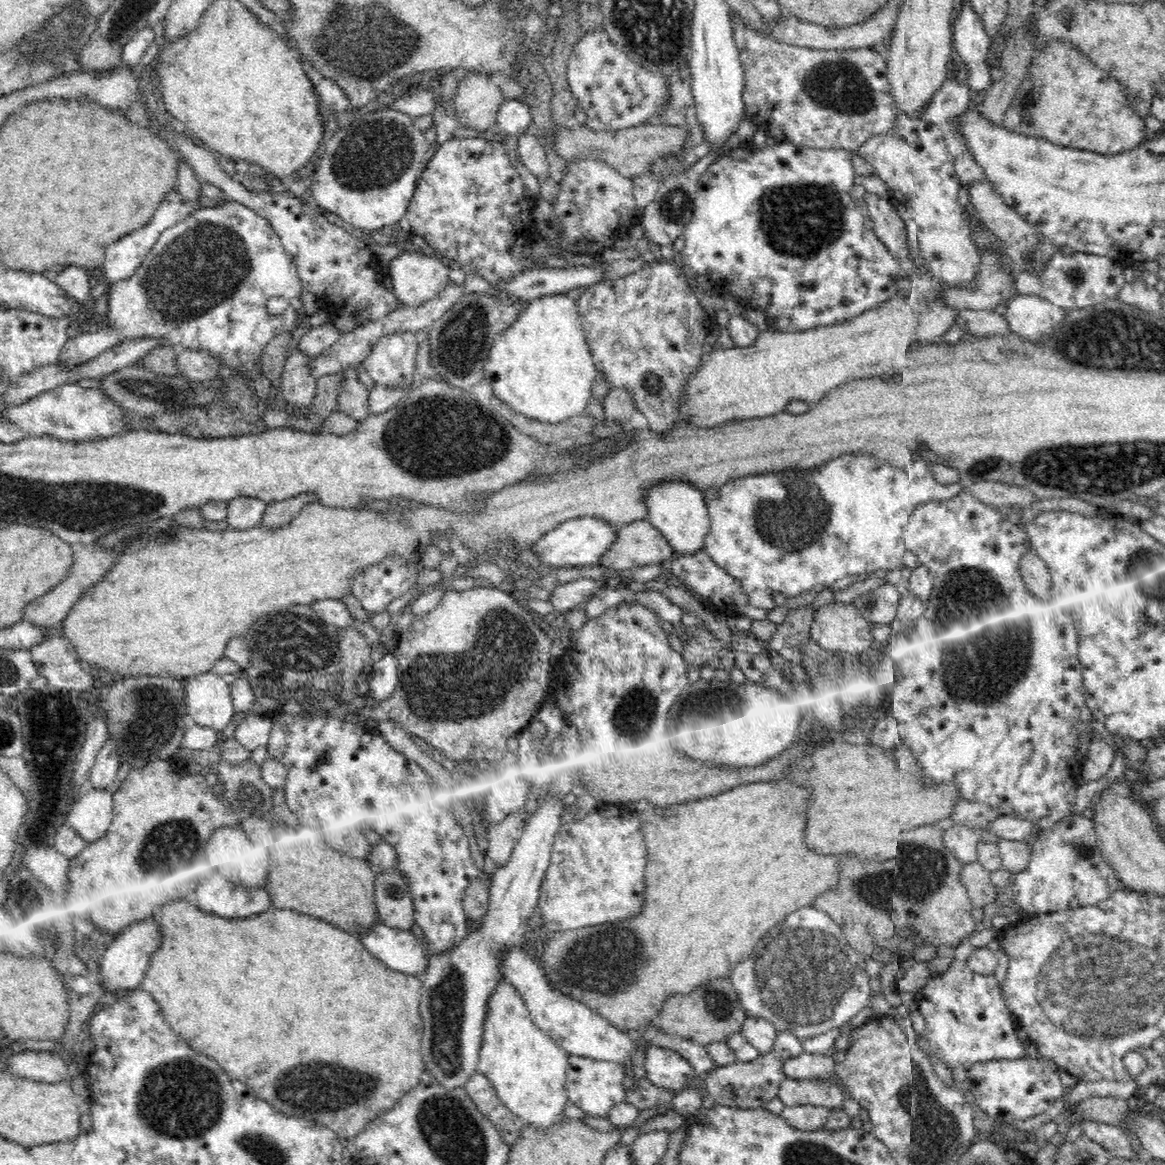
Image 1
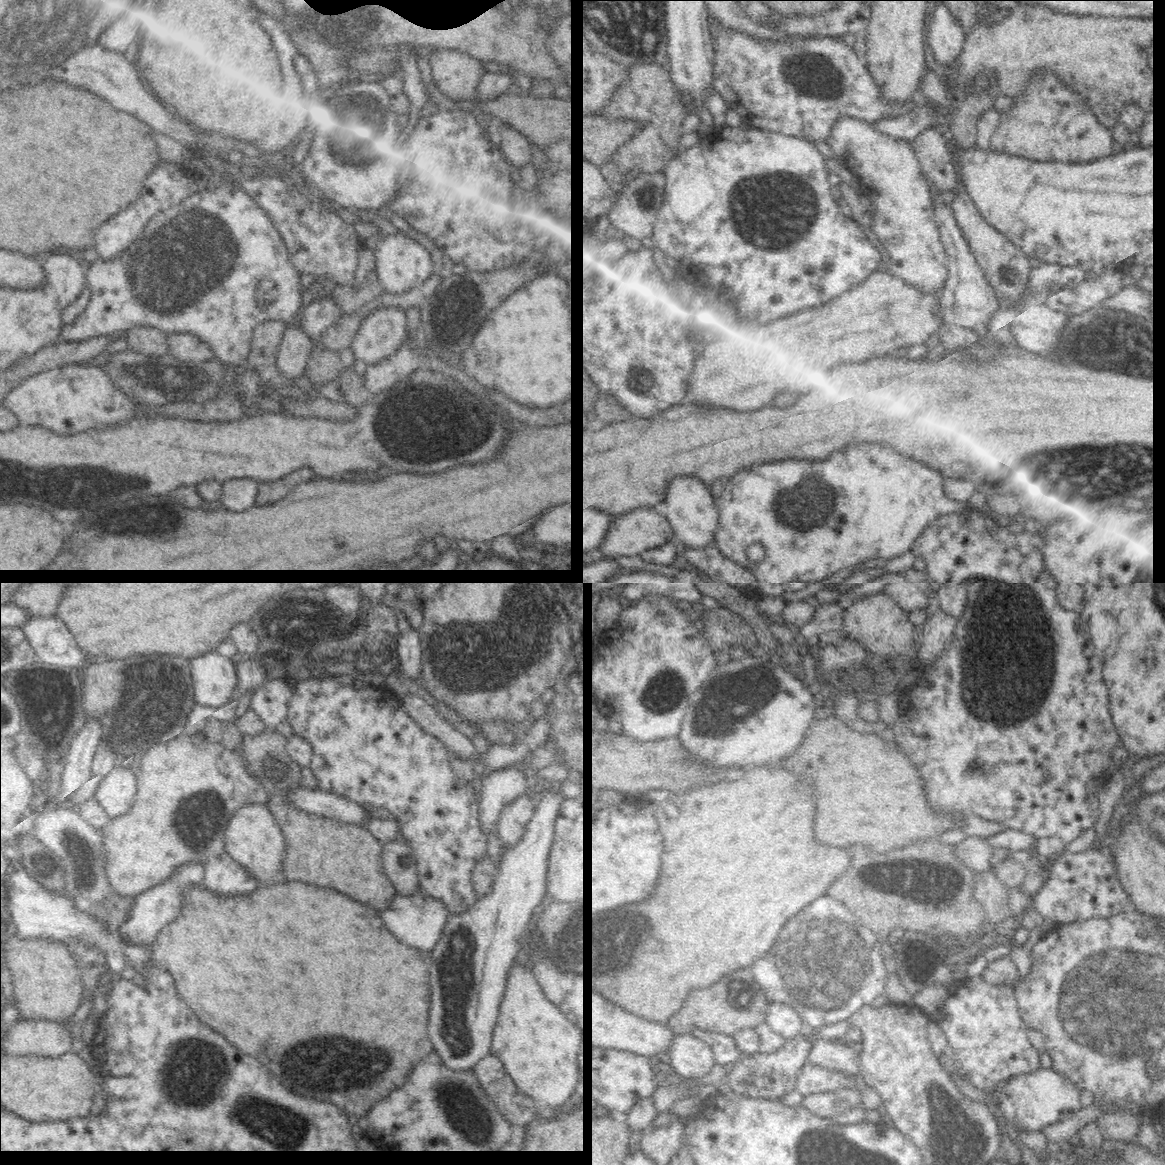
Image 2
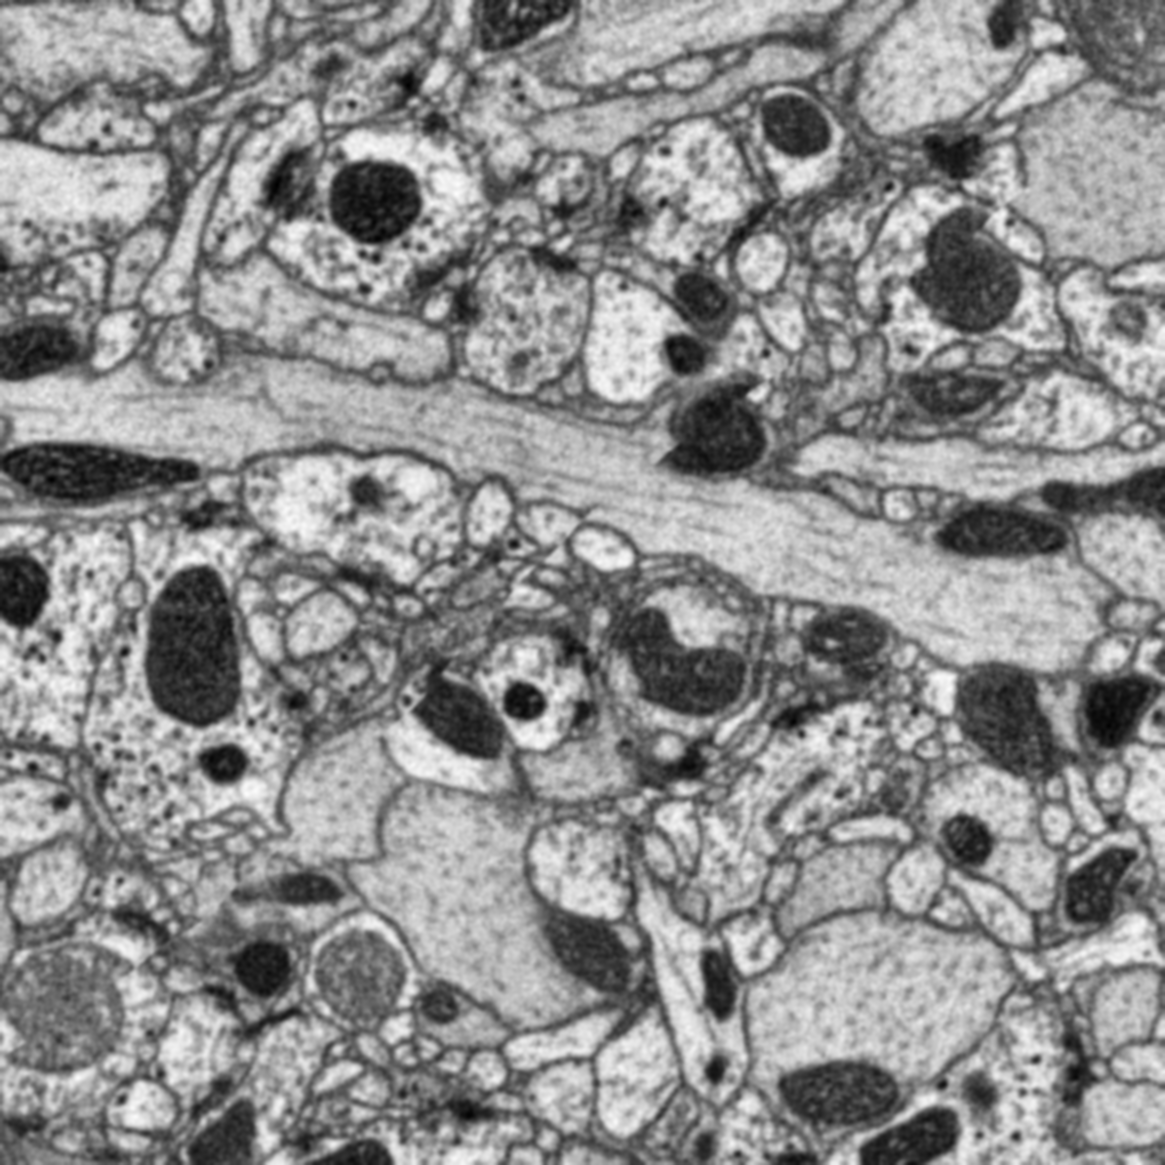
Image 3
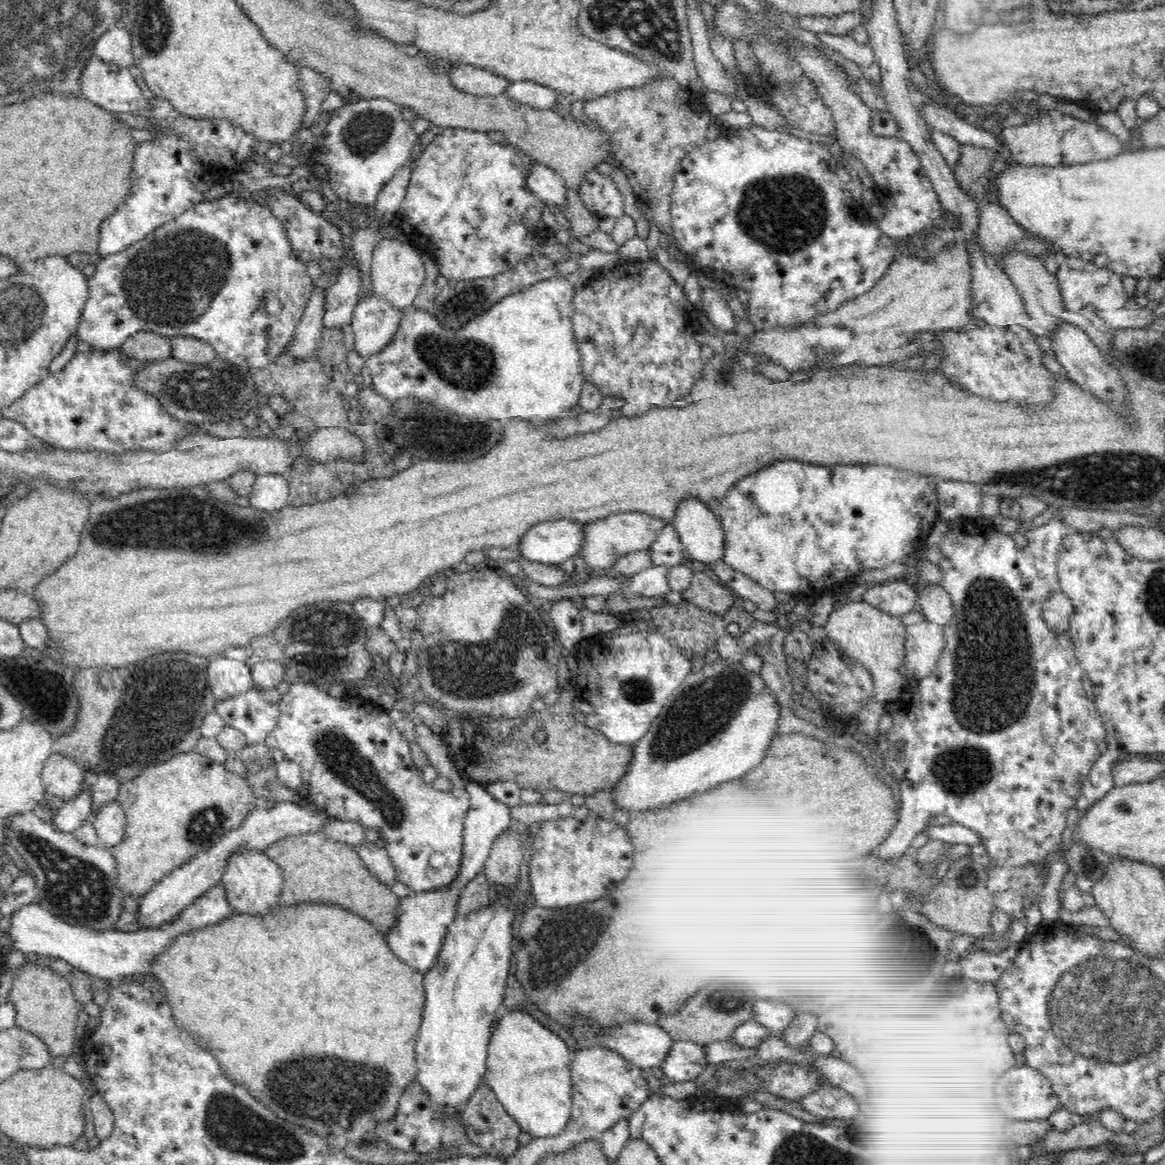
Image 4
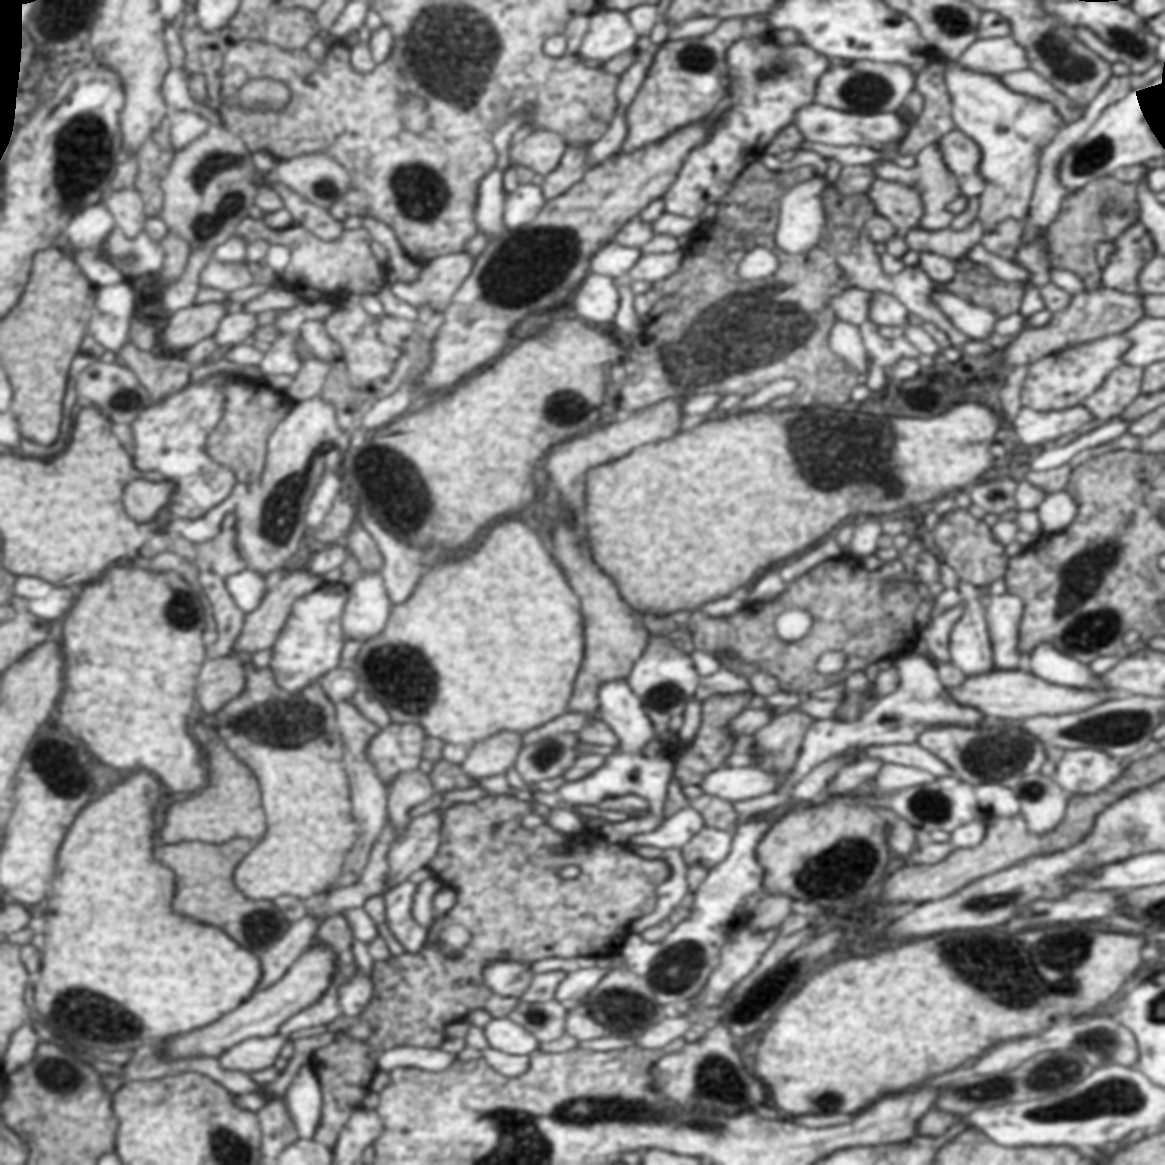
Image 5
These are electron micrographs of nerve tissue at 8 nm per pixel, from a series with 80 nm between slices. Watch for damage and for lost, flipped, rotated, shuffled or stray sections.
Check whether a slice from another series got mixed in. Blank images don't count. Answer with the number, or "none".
5

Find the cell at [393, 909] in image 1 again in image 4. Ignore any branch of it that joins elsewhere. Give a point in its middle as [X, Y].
[377, 860]

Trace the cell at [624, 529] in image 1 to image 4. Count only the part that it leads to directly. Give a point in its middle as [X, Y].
[606, 540]

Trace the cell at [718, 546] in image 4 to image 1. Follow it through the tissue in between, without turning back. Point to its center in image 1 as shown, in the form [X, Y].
[679, 511]

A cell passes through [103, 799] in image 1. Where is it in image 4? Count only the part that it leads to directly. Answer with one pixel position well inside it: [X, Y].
[110, 823]

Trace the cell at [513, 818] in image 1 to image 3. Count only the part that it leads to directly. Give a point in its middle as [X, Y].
[658, 857]

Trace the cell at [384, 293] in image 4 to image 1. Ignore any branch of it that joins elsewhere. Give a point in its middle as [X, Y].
[417, 278]

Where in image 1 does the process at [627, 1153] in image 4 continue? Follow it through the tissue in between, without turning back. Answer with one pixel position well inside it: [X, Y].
[646, 1151]

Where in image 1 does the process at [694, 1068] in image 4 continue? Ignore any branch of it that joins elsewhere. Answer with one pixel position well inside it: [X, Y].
[666, 1069]

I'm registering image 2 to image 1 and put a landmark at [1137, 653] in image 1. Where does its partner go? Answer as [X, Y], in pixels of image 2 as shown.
[1158, 666]

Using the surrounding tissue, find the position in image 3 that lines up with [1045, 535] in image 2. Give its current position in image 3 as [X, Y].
[135, 527]

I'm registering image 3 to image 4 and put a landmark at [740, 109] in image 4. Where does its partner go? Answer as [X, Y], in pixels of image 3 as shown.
[423, 98]

